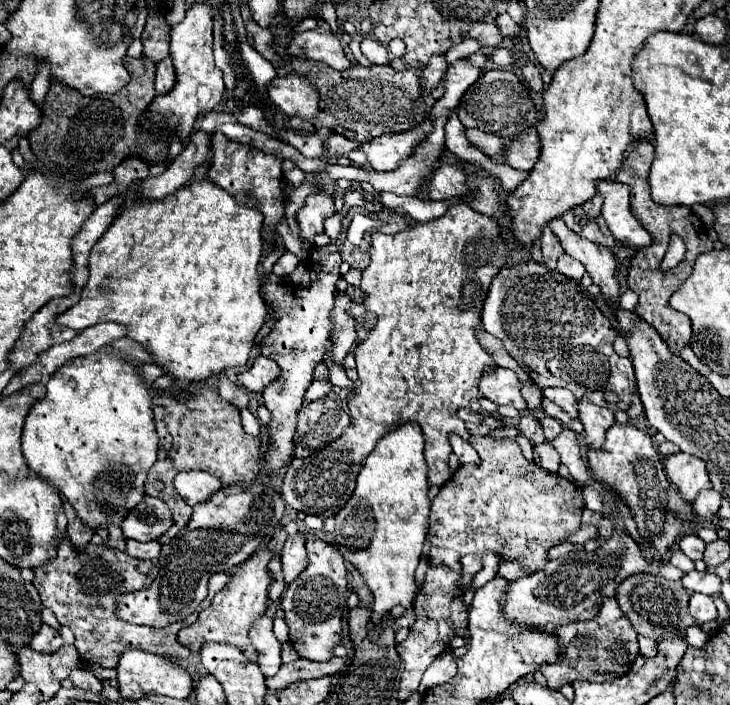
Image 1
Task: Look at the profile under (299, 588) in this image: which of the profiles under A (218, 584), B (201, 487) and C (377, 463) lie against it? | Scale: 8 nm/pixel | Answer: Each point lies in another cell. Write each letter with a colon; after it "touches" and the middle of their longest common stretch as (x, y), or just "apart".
A: apart
B: apart
C: touches (339, 552)

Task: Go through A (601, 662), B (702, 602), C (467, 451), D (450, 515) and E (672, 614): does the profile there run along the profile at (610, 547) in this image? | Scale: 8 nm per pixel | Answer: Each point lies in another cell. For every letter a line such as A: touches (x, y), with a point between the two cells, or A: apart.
A: touches (589, 619)
B: apart
C: apart
D: touches (538, 570)
E: touches (626, 578)

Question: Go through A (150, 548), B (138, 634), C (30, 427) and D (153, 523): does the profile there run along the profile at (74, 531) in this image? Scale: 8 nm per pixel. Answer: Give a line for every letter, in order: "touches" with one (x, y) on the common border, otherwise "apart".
A: apart
B: touches (75, 547)
C: touches (78, 516)
D: apart

